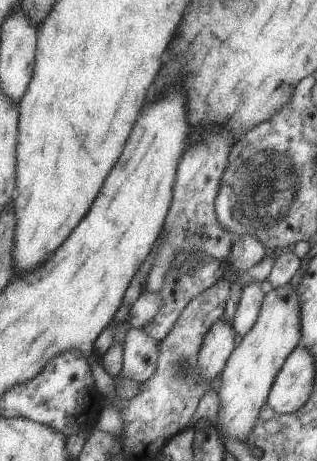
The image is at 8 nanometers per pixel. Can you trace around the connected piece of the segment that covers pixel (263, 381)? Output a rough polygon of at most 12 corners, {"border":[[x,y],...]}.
{"border":[[296,288],[264,295],[219,374],[219,437],[251,435],[301,334]]}

